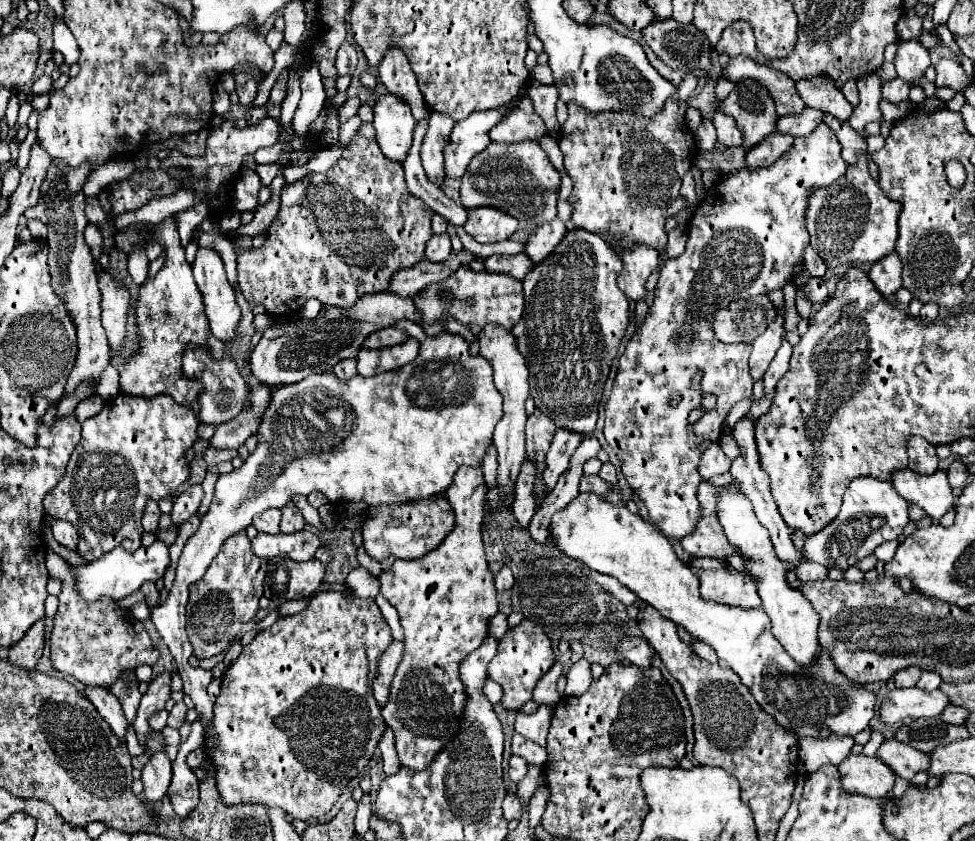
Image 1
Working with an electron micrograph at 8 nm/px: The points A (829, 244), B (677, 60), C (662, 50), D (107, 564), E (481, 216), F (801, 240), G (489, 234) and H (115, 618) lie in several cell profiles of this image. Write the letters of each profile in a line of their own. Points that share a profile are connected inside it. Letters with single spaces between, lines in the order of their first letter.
A
B C
D
E G
F
H

